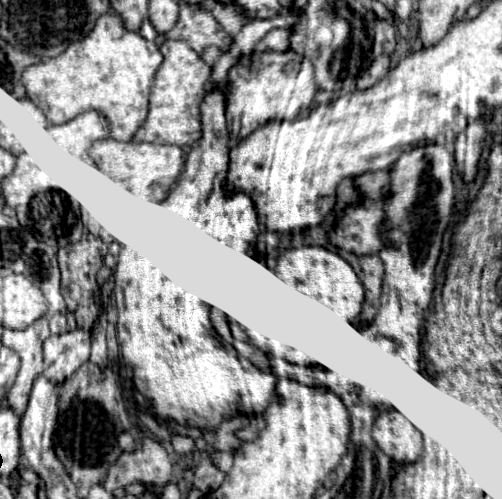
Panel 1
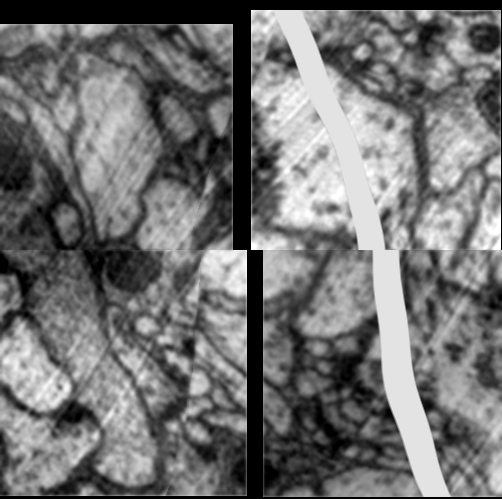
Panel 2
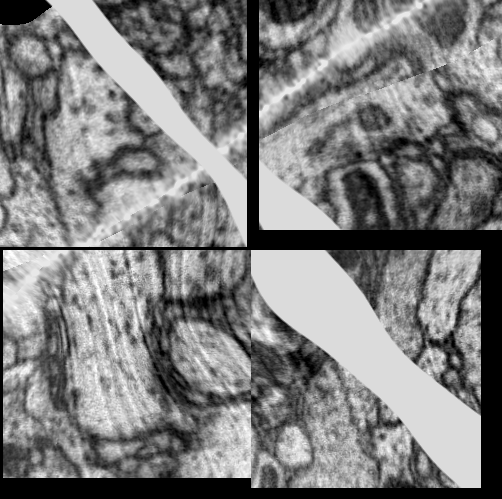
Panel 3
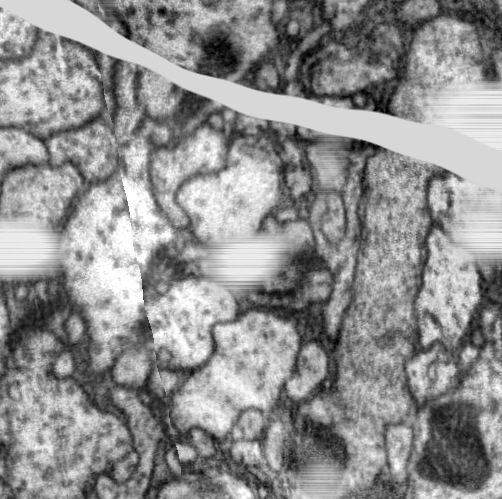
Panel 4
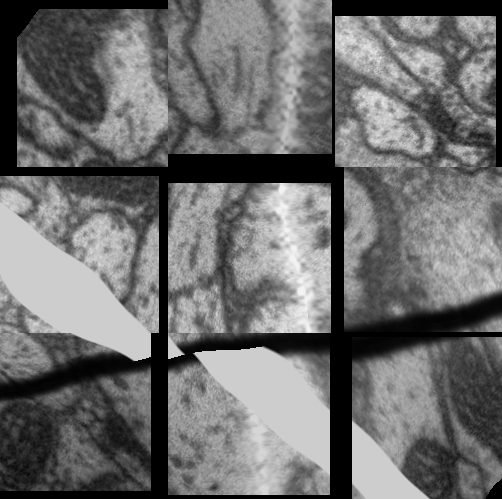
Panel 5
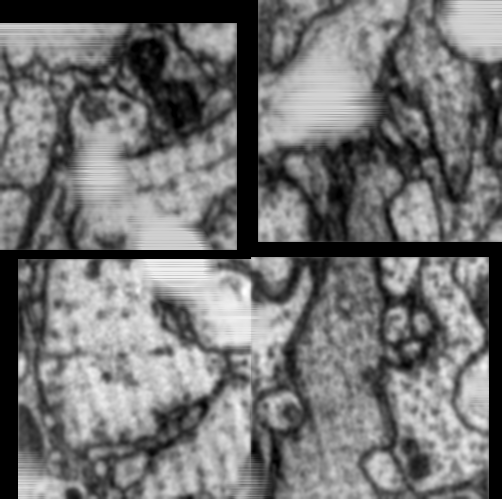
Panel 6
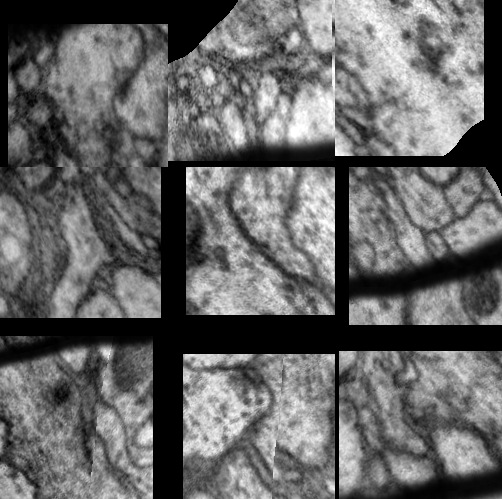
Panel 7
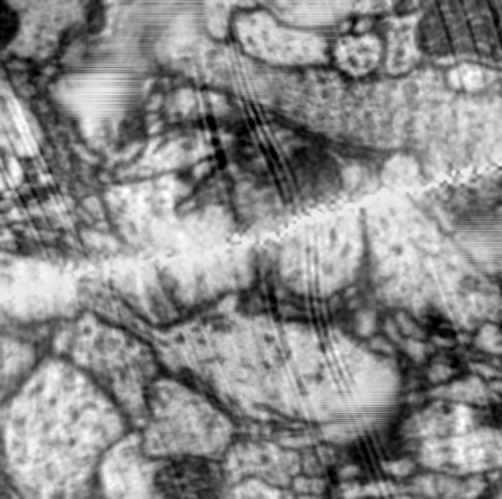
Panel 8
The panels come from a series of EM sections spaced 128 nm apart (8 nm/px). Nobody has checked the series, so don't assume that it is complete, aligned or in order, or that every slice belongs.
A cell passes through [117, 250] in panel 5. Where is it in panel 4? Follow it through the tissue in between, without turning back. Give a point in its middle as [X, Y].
[205, 152]

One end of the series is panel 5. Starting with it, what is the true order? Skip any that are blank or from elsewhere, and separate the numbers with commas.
5, 6, 1, 3, 8, 2, 7, 4

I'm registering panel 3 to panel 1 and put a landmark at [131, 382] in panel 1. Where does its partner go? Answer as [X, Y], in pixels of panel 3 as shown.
[63, 412]

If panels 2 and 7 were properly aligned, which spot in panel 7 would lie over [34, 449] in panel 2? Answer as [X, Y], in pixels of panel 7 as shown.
[208, 410]

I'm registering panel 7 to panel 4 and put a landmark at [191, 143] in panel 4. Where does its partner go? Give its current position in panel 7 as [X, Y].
[146, 97]

